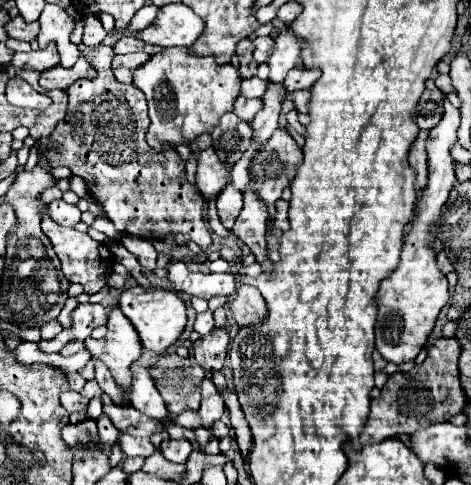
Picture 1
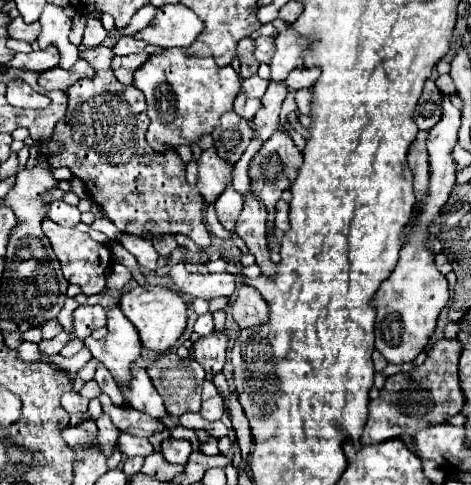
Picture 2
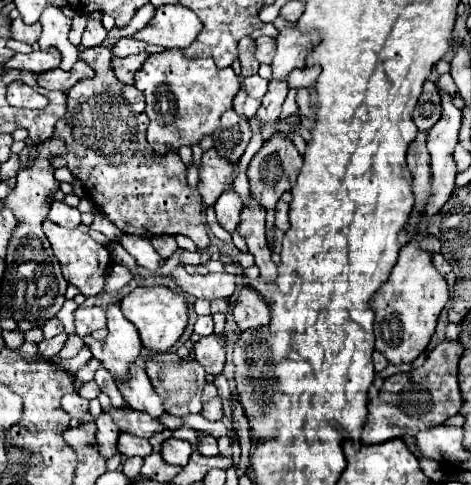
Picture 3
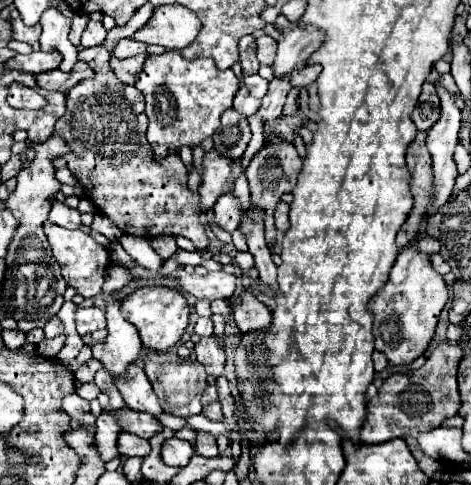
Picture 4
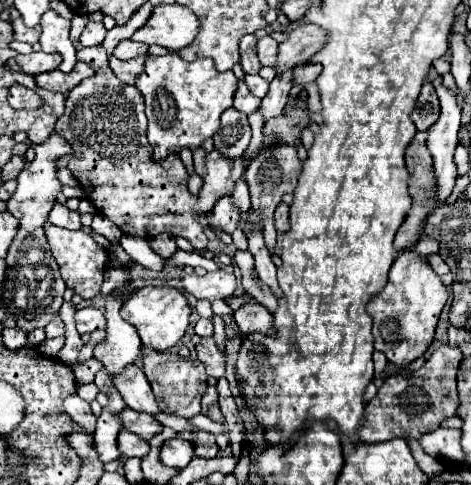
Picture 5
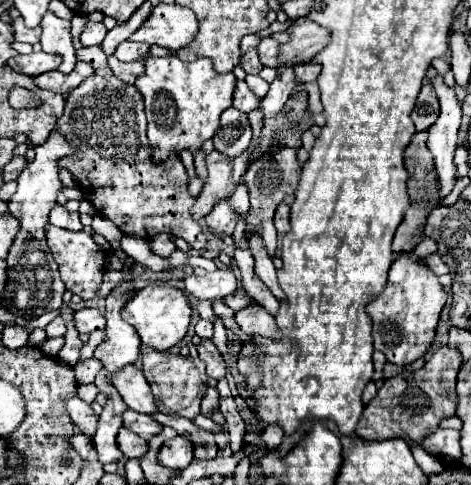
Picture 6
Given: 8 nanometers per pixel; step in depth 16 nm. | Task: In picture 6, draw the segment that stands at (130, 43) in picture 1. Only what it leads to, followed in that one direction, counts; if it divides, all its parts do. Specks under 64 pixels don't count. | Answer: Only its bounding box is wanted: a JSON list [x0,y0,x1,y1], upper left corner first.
[114,40,148,62]

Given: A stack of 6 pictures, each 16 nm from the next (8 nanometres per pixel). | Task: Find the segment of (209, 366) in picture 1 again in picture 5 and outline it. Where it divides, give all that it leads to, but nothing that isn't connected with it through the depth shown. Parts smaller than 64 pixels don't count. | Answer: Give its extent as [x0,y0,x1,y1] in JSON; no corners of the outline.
[196,338,224,378]

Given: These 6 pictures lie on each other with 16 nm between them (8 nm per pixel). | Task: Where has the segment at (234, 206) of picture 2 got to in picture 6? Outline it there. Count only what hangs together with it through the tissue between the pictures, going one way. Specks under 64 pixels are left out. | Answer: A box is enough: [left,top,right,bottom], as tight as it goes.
[206,198,240,236]

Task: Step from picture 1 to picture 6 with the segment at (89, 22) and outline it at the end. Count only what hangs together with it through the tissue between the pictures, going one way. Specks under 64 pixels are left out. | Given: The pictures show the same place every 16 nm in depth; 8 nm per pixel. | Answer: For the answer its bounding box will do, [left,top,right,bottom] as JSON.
[80,22,106,46]

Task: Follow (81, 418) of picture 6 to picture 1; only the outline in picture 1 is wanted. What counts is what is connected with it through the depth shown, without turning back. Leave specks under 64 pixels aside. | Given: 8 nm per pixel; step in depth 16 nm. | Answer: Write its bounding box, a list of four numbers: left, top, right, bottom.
[60,390,88,412]

